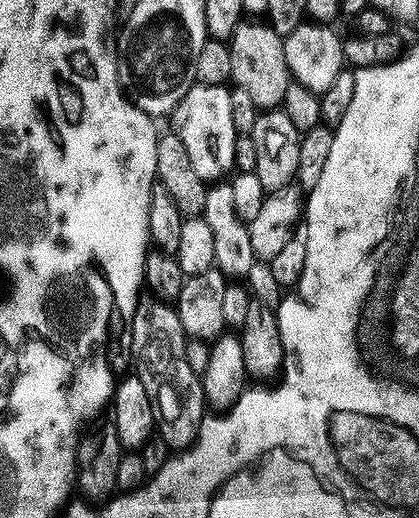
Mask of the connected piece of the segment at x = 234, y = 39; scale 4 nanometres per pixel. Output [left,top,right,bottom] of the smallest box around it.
[229,22,293,109]

